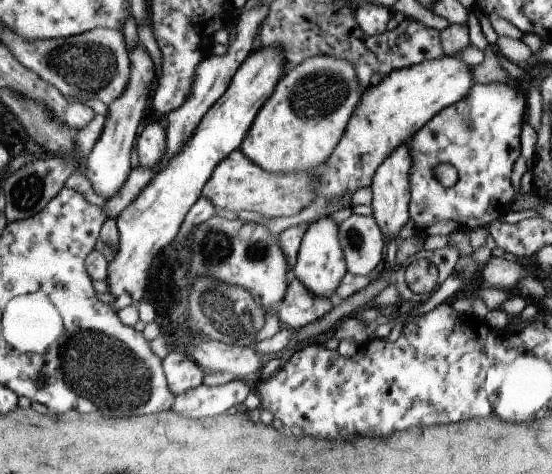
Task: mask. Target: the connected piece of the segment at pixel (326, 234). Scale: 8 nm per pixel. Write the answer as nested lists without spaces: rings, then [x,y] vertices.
[[[329,215],[310,222],[301,238],[291,275],[297,278],[313,296],[330,298],[345,274],[346,266],[337,240],[337,223],[333,222]]]

